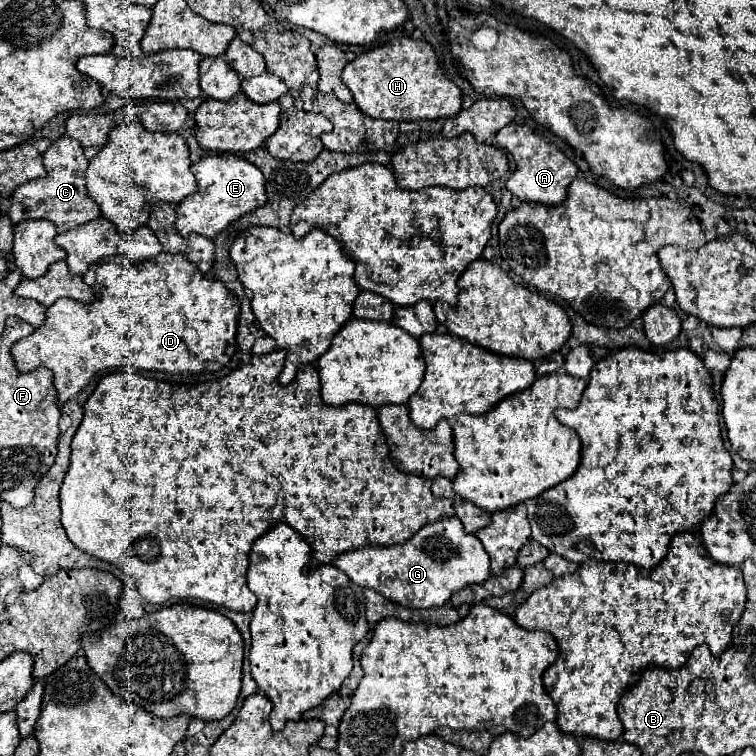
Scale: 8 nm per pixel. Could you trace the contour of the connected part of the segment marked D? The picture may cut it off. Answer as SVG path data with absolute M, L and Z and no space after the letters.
M160 252L138 264L126 262L124 256L110 256L94 262L84 274L84 282L94 288L94 302L80 304L68 298L56 300L46 310L44 324L12 346L12 358L20 372L30 372L38 366L46 366L54 372L54 386L60 402L72 400L96 372L106 368L142 368L190 376L220 370L224 354L228 356L236 350L234 330L240 312L238 300L220 280L204 278L198 268L180 254Z

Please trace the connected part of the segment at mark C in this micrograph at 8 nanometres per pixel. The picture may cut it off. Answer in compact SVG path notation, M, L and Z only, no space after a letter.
M62 136L56 142L52 142L52 146L44 154L44 168L48 172L46 178L26 182L18 186L18 190L10 196L10 206L6 214L12 220L12 224L18 224L28 218L44 218L54 222L58 232L62 234L78 224L90 222L100 216L100 208L86 192L84 174L88 168L88 160L84 156L84 148L76 140Z

